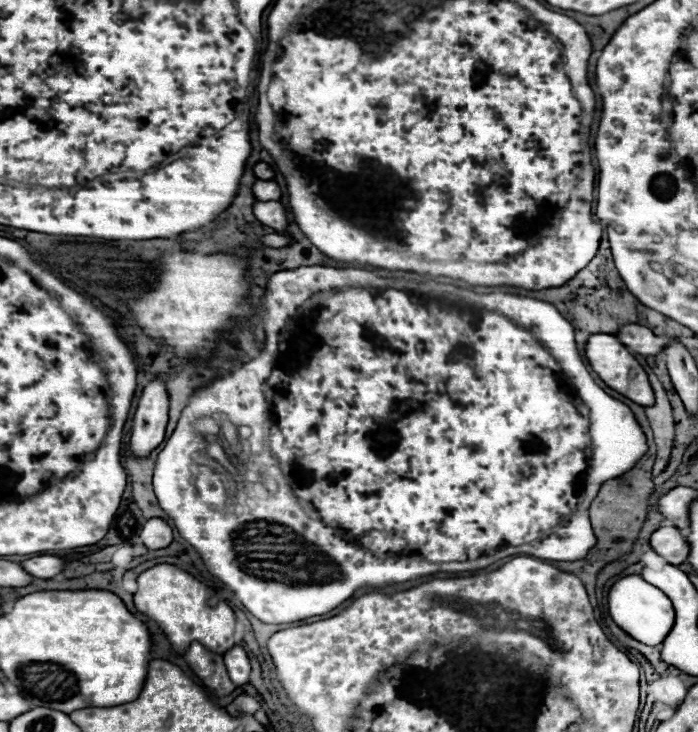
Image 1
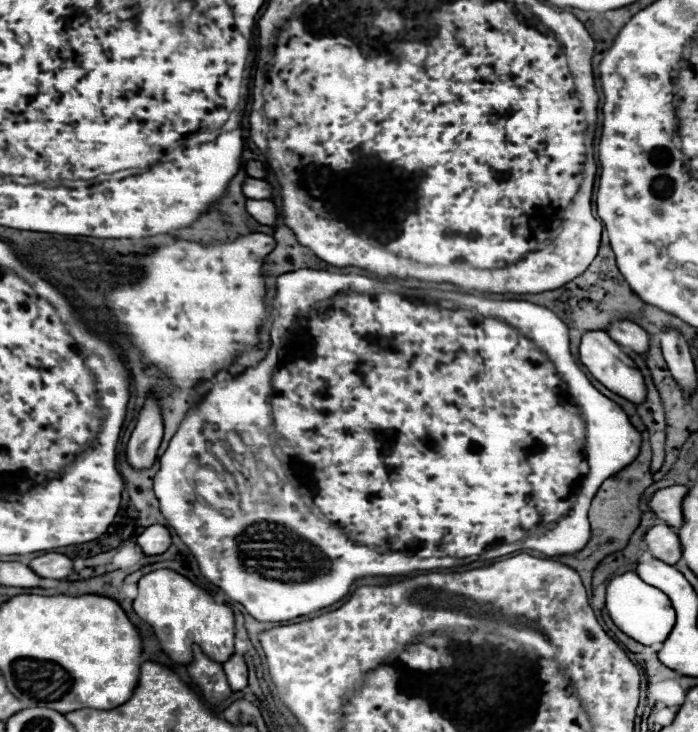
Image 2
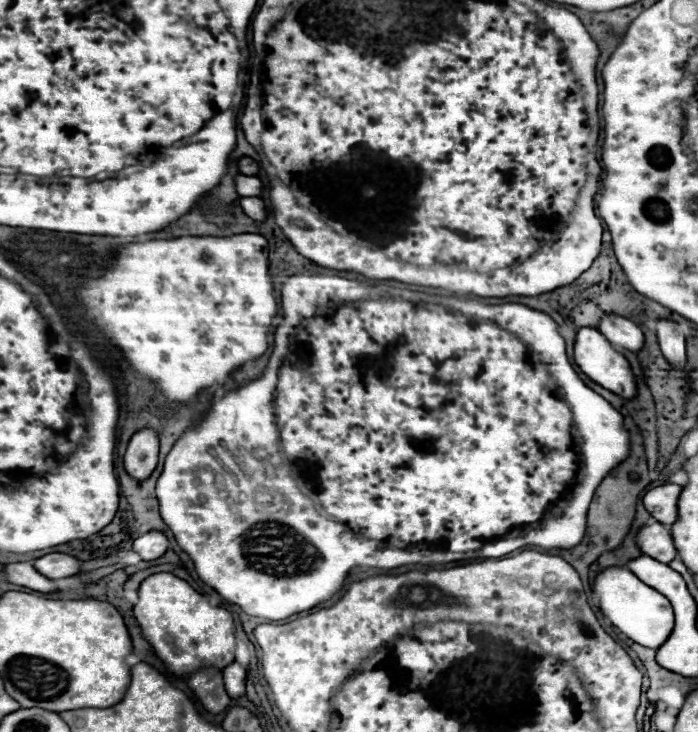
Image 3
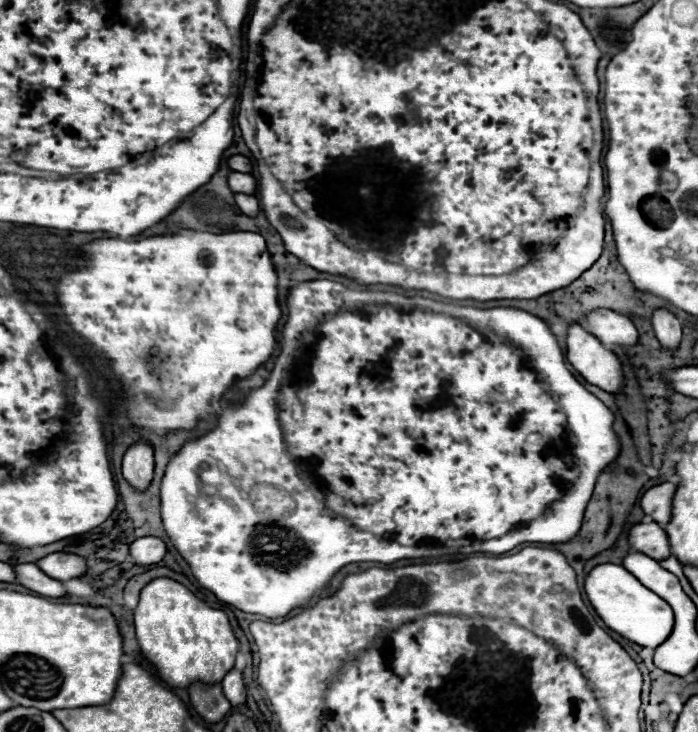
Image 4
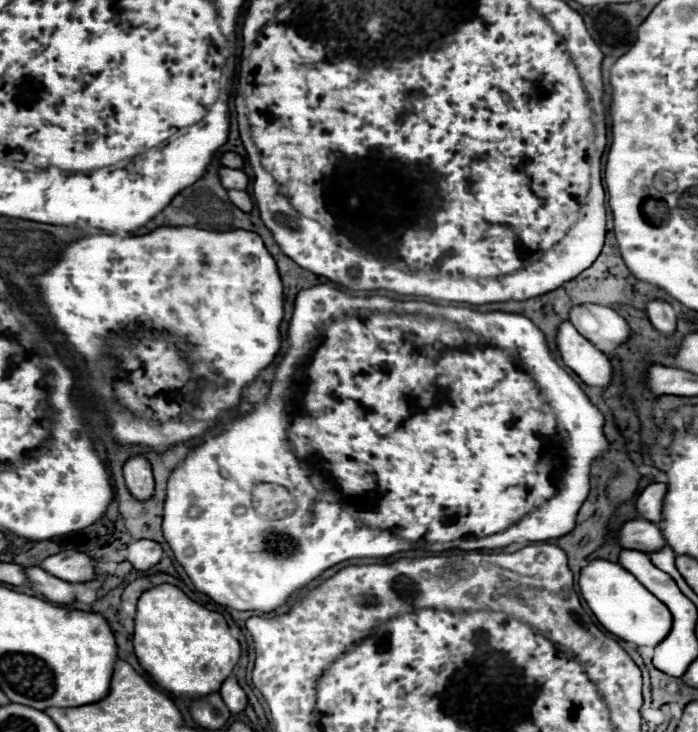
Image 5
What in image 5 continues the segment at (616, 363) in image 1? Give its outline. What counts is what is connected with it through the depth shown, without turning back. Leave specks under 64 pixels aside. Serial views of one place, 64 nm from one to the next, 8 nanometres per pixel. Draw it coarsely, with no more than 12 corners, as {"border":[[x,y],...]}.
{"border":[[570,322],[556,346],[584,384],[612,382],[610,358]]}

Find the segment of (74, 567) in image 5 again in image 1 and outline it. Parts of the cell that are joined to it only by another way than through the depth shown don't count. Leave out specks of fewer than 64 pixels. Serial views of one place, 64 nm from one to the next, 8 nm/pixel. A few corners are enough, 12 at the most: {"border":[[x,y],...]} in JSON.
{"border":[[36,556],[22,562],[34,578],[54,578],[64,570],[58,556]]}

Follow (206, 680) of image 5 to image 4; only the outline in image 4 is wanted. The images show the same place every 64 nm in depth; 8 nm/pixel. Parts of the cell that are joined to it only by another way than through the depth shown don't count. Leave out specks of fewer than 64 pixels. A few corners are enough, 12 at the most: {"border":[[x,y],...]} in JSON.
{"border":[[172,578],[142,588],[134,624],[170,688],[220,682],[238,640],[226,612]]}

